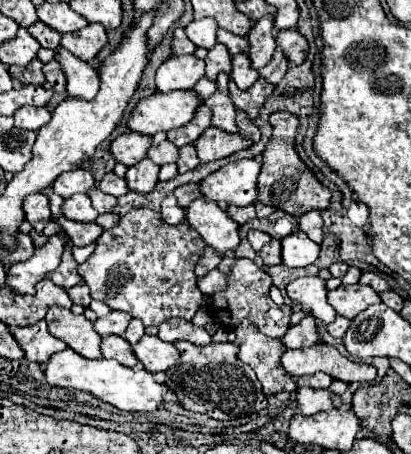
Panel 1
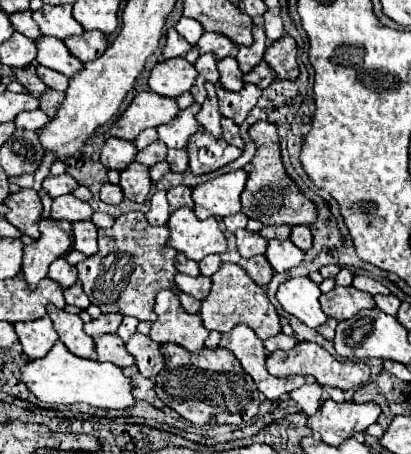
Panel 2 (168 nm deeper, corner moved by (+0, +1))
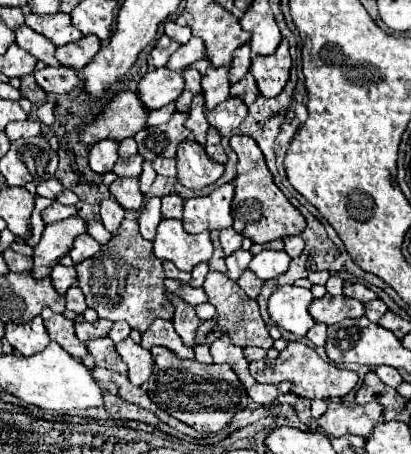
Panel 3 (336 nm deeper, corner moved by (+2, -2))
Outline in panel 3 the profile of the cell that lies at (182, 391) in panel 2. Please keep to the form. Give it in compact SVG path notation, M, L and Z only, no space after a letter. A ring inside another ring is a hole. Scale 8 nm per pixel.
M165 347L149 349L155 359L155 371L147 381L147 393L151 401L167 411L171 417L195 427L197 431L221 431L231 417L249 405L249 397L241 387L241 381L229 365L203 365L199 361L185 361L167 351Z

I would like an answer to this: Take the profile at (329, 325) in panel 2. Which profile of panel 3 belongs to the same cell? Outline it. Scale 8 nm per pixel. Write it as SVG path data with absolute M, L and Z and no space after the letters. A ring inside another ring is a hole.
M315 323L315 327L307 333L307 339L309 339L315 347L325 345L325 337L327 337L327 325L325 325L325 323Z

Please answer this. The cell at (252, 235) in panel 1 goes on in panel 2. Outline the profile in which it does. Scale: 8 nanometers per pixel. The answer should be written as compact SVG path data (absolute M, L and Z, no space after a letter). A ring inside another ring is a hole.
M247 228L237 230L237 248L241 252L243 258L251 258L257 254L263 254L267 250L267 240L263 236L259 236L259 232L251 232Z

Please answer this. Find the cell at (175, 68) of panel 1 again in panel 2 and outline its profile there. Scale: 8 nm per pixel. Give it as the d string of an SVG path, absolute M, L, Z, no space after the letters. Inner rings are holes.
M171 58L159 62L151 70L149 88L161 96L177 98L183 92L191 90L195 78L197 78L197 70L191 62L187 62L185 58Z

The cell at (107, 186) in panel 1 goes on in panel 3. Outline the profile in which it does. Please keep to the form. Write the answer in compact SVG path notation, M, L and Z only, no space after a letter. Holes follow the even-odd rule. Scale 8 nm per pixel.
M105 199L101 203L101 221L111 235L117 235L123 219L125 219L125 209L115 199Z

